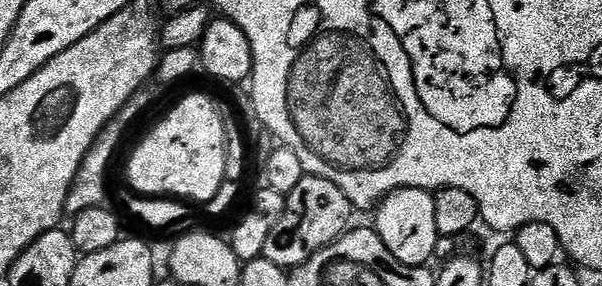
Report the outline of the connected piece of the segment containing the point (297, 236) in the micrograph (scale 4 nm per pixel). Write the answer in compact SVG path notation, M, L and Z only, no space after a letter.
M309 174L302 176L296 190L287 195L284 218L280 218L276 230L272 230L268 246L264 246L262 251L263 257L287 270L298 268L350 231L350 212L352 213L350 199L344 194L344 190L340 190L340 186L336 186L336 182L328 182L328 178Z

